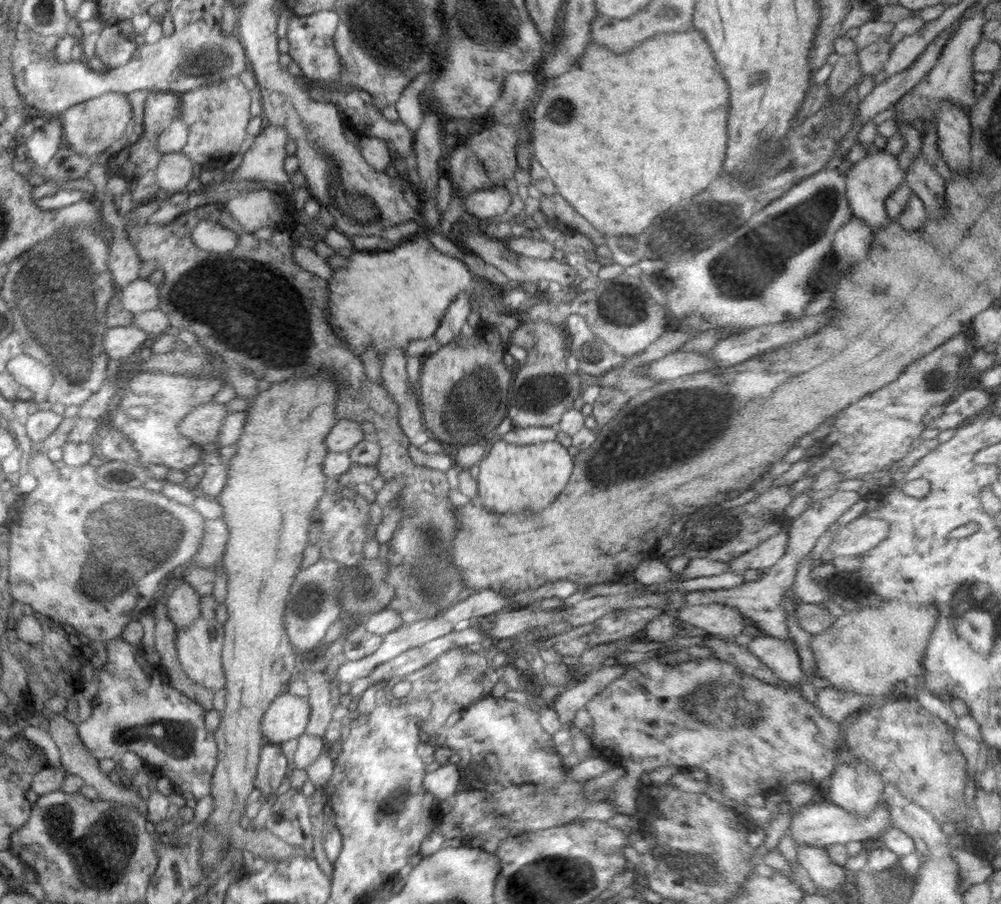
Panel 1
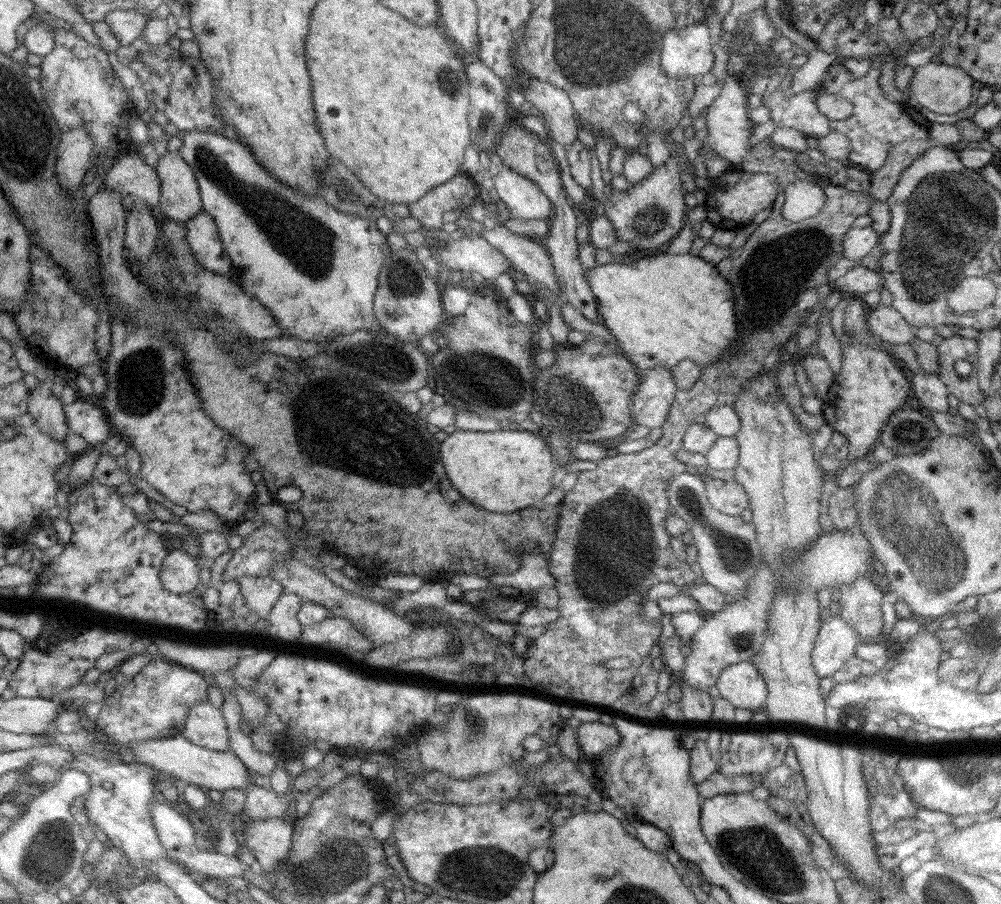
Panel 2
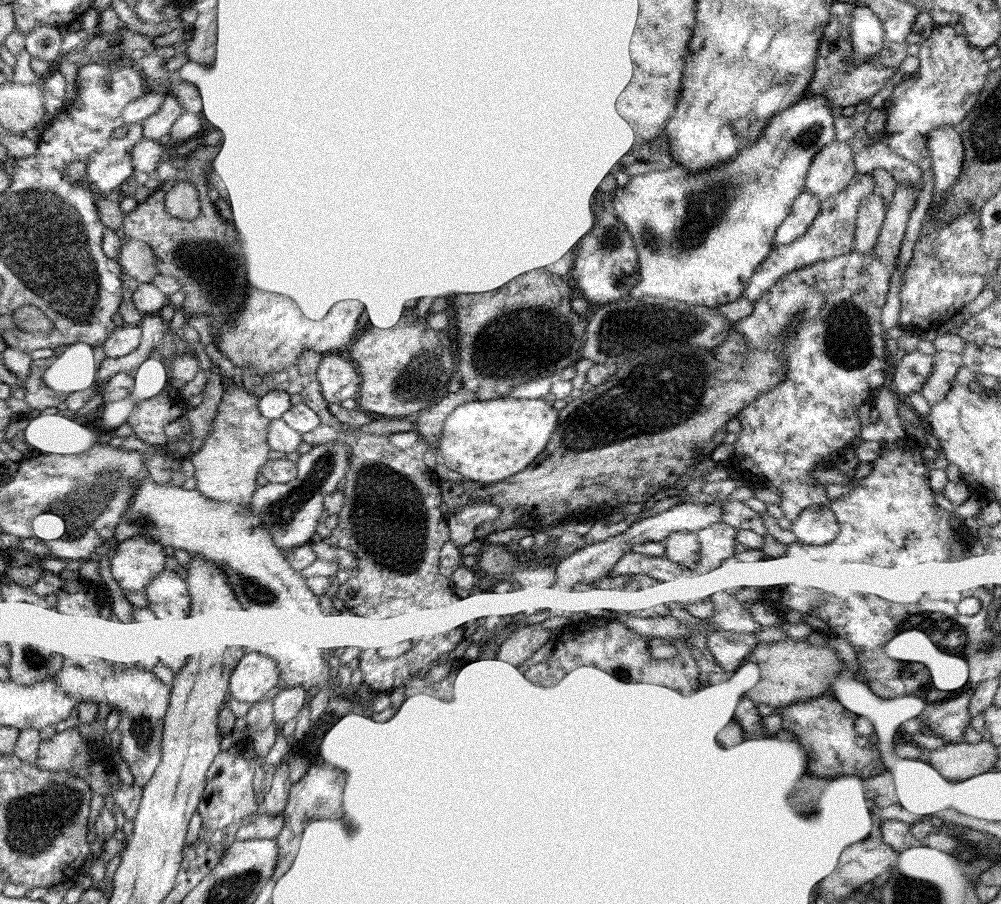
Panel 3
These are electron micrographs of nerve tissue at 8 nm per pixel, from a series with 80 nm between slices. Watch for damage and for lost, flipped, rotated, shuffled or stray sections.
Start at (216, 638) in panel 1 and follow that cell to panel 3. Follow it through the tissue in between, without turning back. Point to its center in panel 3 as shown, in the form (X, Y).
(169, 597)

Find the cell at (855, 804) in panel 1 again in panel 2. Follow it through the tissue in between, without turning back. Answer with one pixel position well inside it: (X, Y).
(204, 728)

